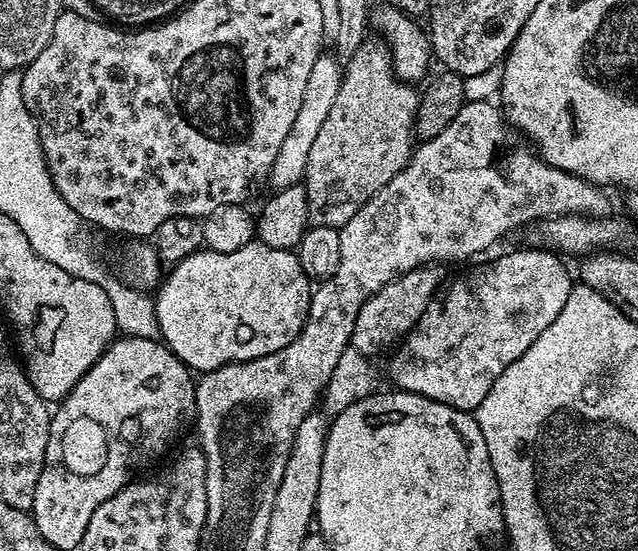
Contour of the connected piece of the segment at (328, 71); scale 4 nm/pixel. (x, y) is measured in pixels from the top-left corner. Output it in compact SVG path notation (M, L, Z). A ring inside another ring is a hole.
M333 55L330 56L318 56L308 73L308 86L304 90L304 102L300 102L300 114L296 114L296 122L292 122L292 130L288 138L284 138L284 146L280 146L280 154L276 154L276 162L268 177L269 183L274 183L275 189L303 183L312 142L316 142L316 134L320 134L320 126L324 126L328 110L332 110L332 102L336 102L336 90L340 90L344 75L343 65Z

